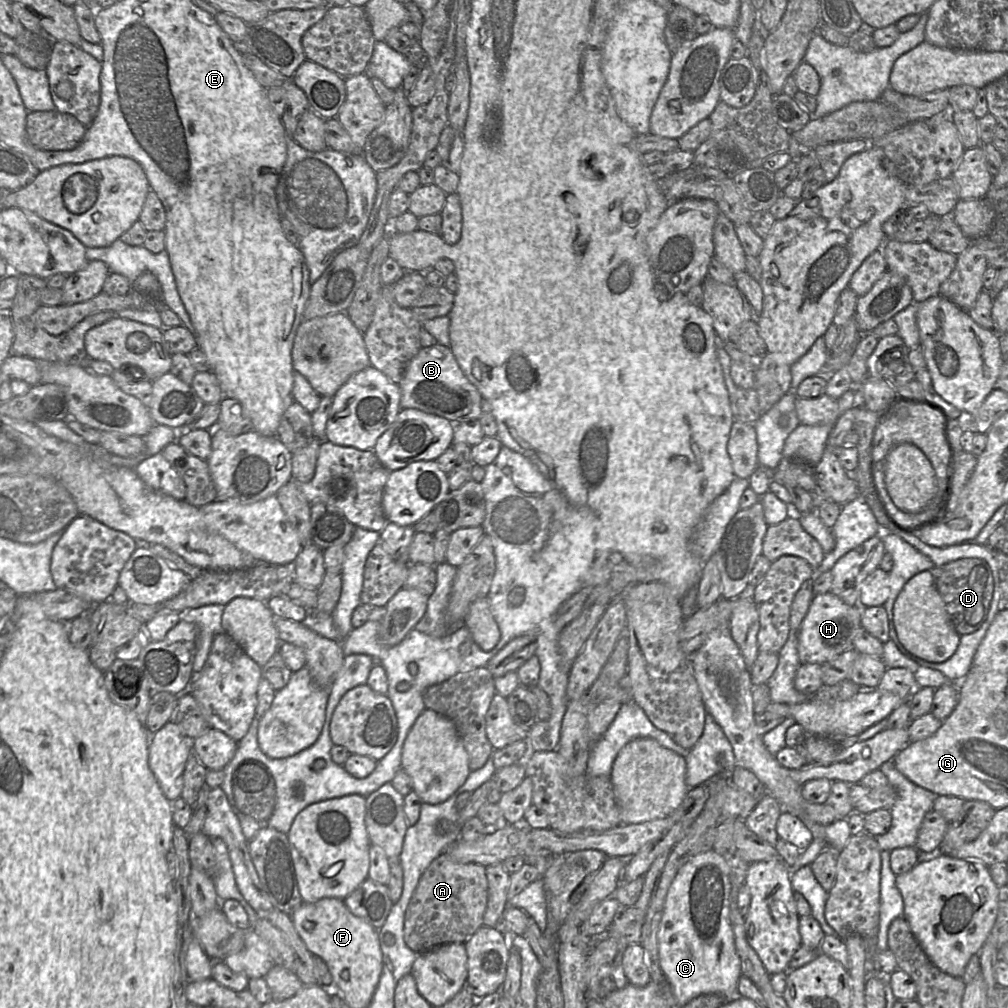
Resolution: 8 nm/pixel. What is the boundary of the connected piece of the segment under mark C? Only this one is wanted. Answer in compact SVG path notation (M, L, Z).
M714 849L690 859L669 887L657 944L659 965L675 1007L703 994L716 993L726 1001L742 997L737 990L742 973L730 922L730 891L729 866Z

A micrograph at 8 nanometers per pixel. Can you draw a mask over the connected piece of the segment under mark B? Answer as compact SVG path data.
M437 343L430 347L422 347L407 365L398 386L401 391L401 409L417 409L443 417L453 424L479 420L481 416L483 398L464 375L451 349L447 346Z

